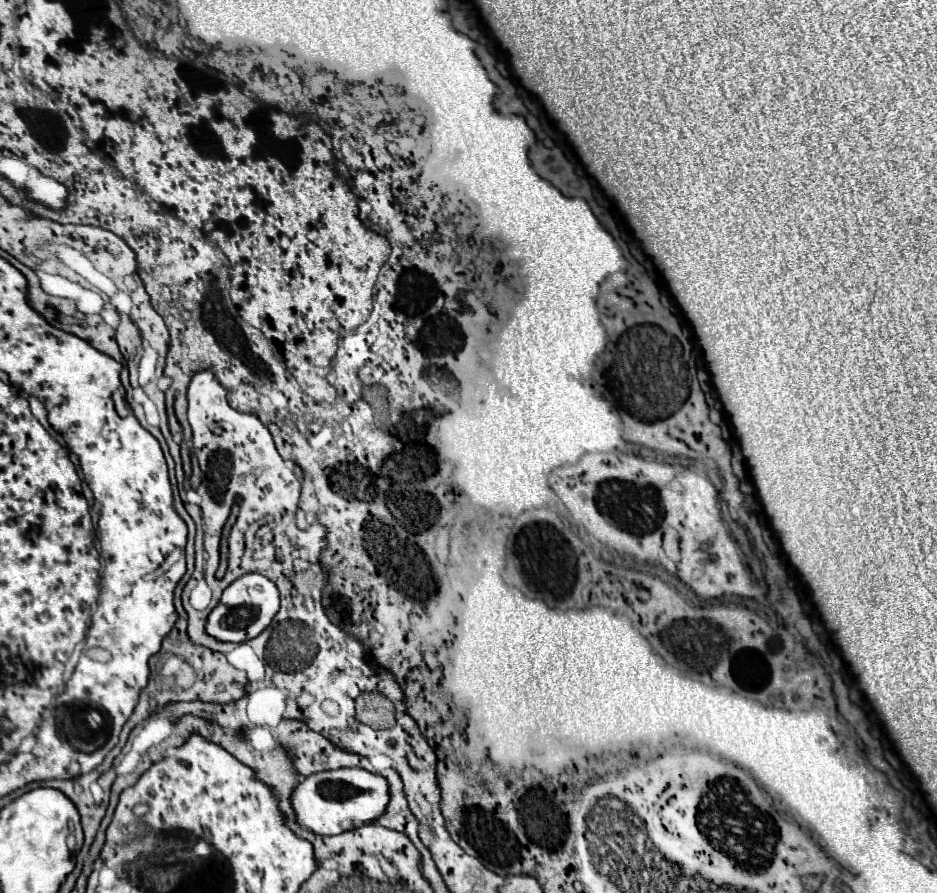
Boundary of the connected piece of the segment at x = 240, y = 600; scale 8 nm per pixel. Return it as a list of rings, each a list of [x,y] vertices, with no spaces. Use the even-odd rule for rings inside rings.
[[[248,573],[224,589],[220,603],[212,609],[212,613],[206,619],[206,633],[218,641],[242,643],[260,635],[274,619],[278,609],[280,609],[280,595],[276,585],[260,573]]]

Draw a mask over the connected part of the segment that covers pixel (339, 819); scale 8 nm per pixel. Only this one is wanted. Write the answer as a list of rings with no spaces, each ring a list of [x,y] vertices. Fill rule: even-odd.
[[[336,769],[308,775],[290,795],[296,823],[316,835],[338,835],[380,817],[388,805],[386,779],[366,769]]]

